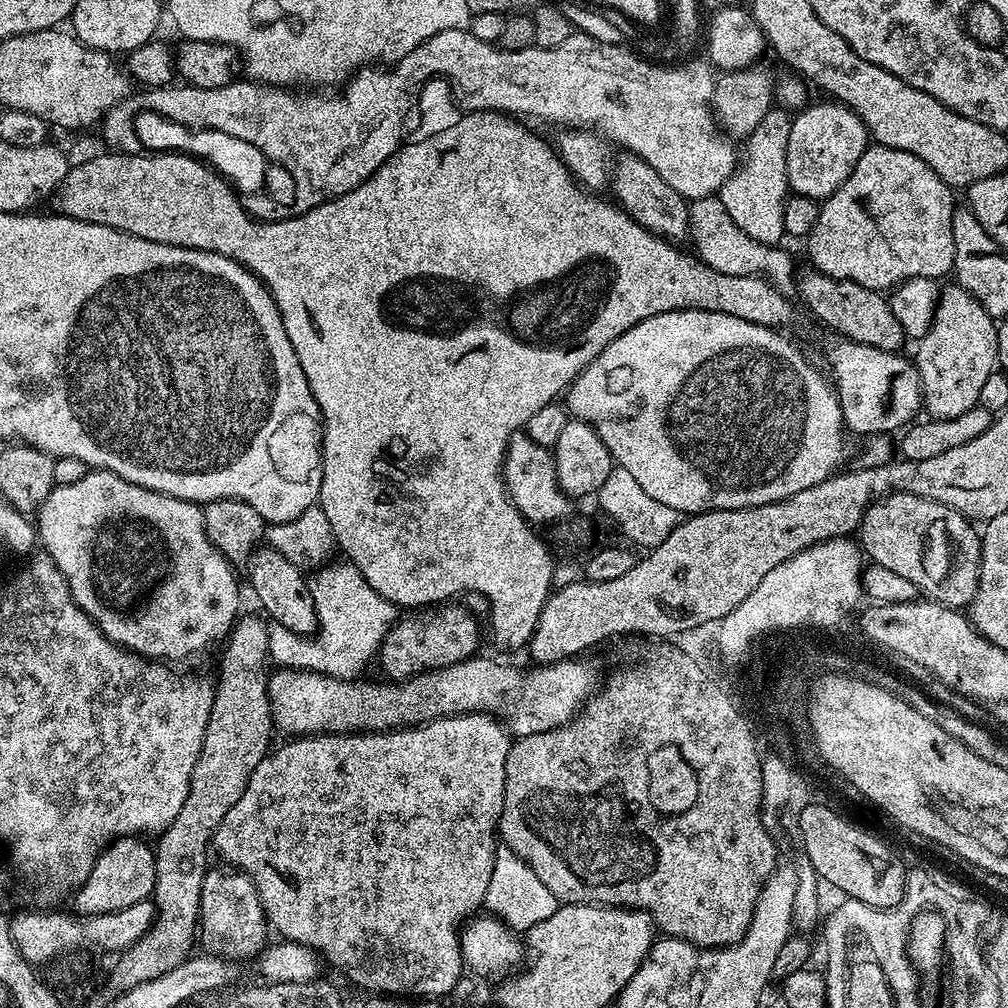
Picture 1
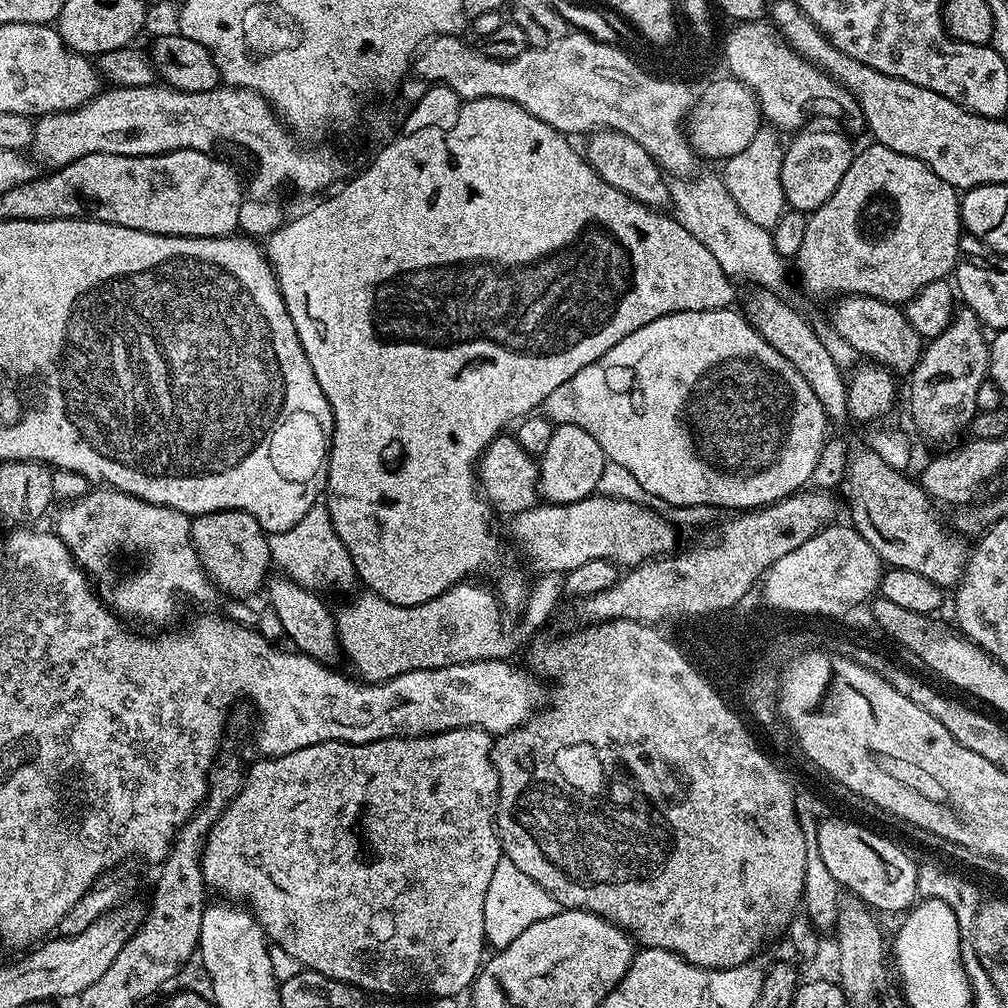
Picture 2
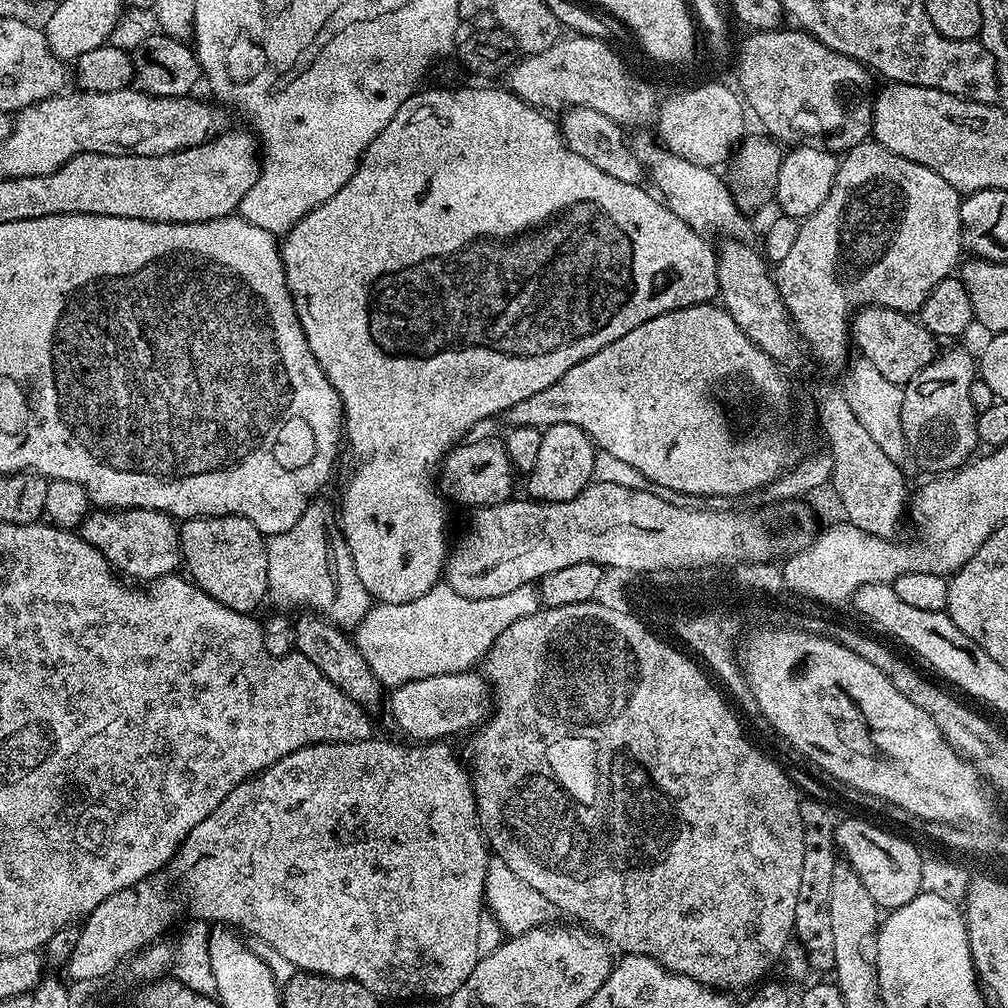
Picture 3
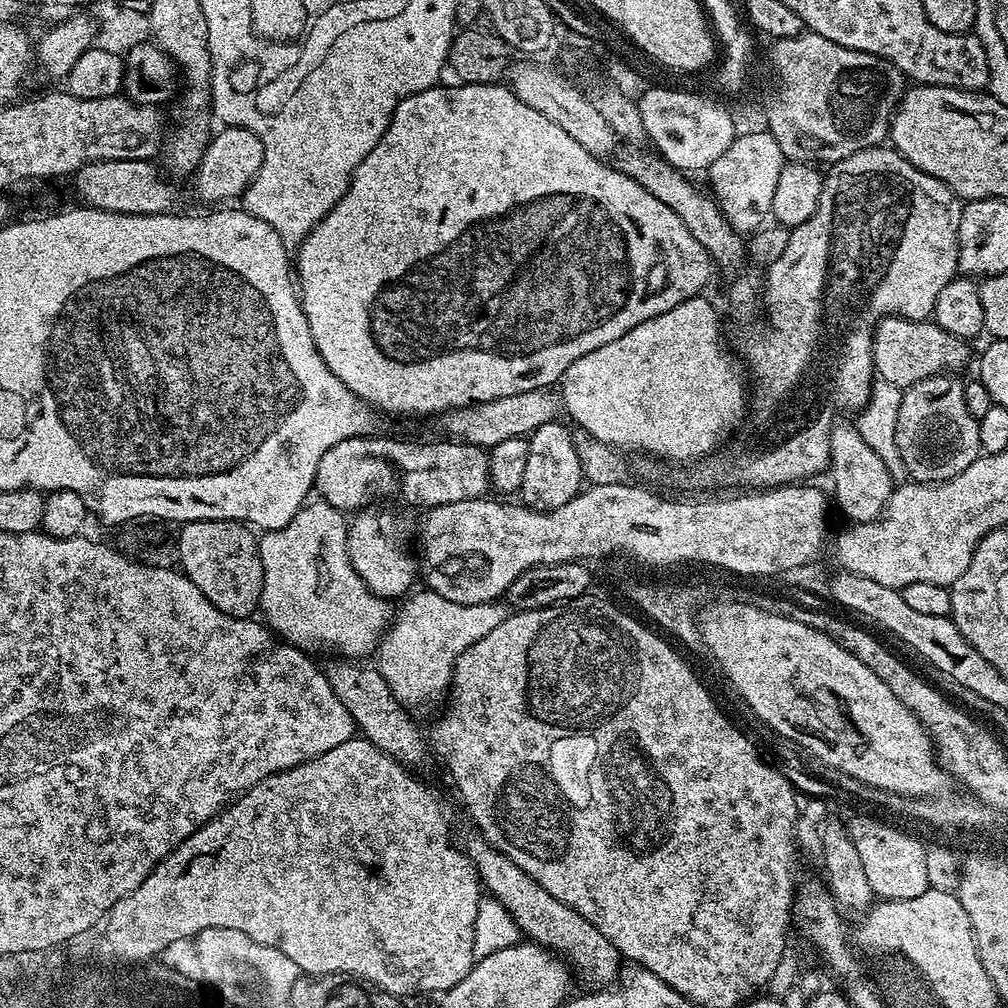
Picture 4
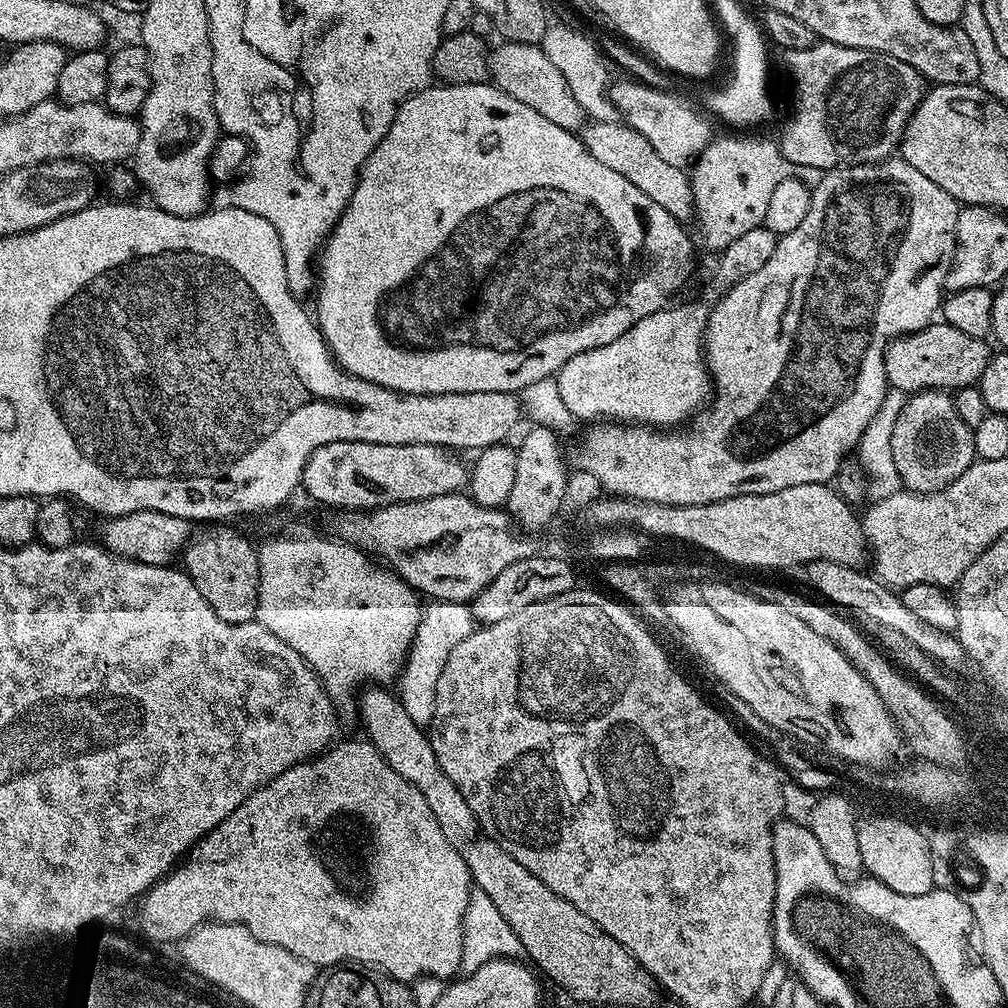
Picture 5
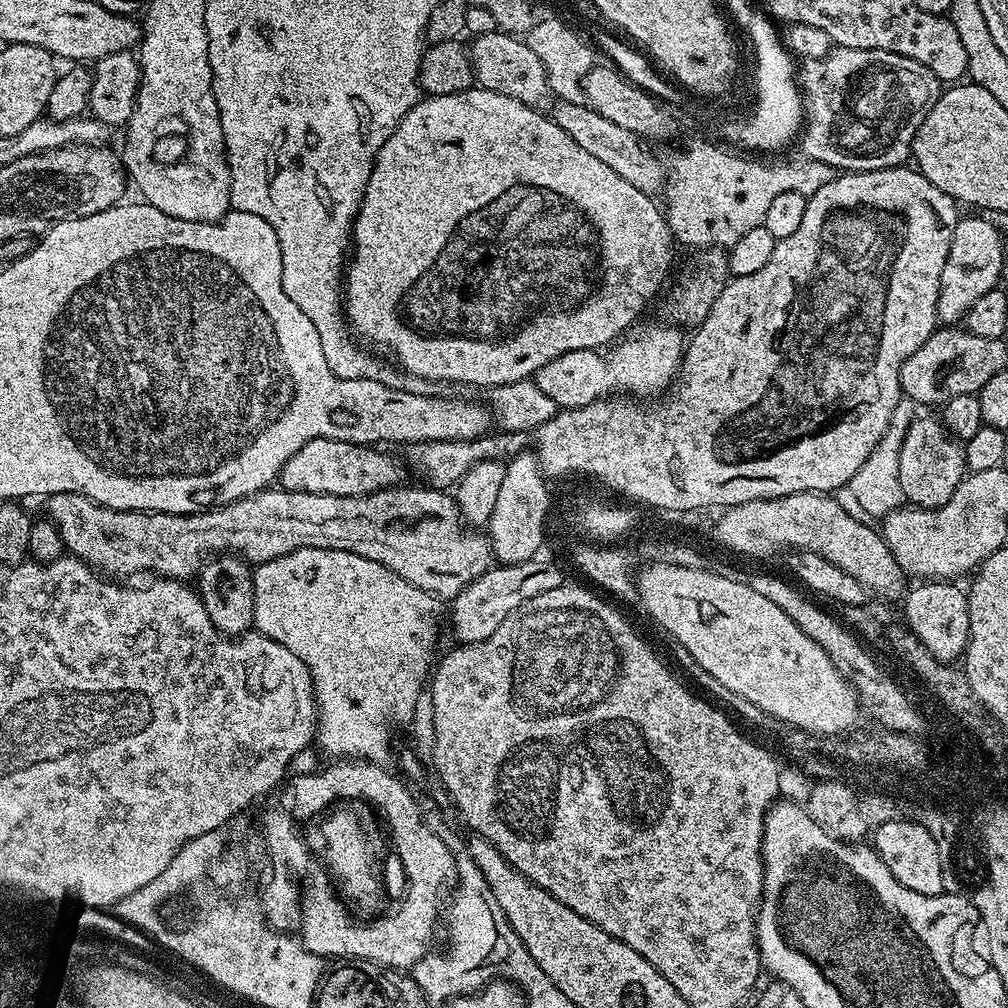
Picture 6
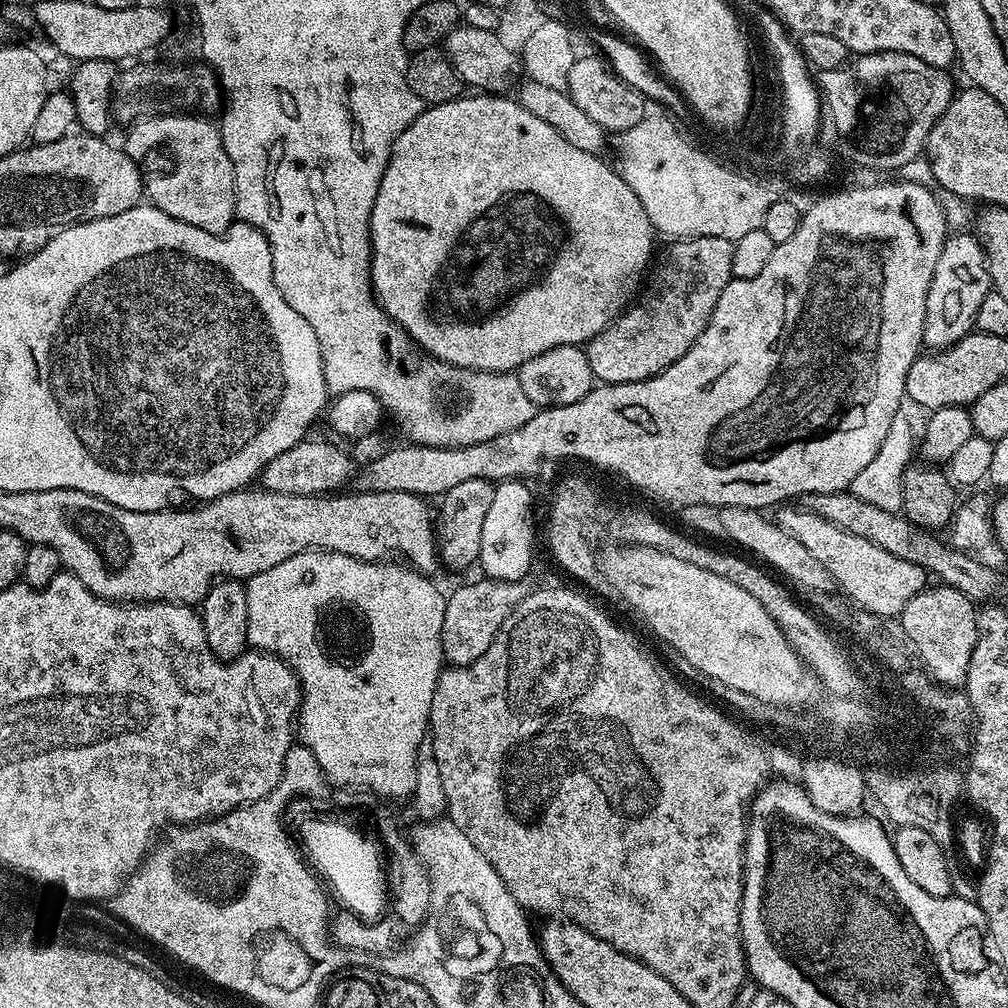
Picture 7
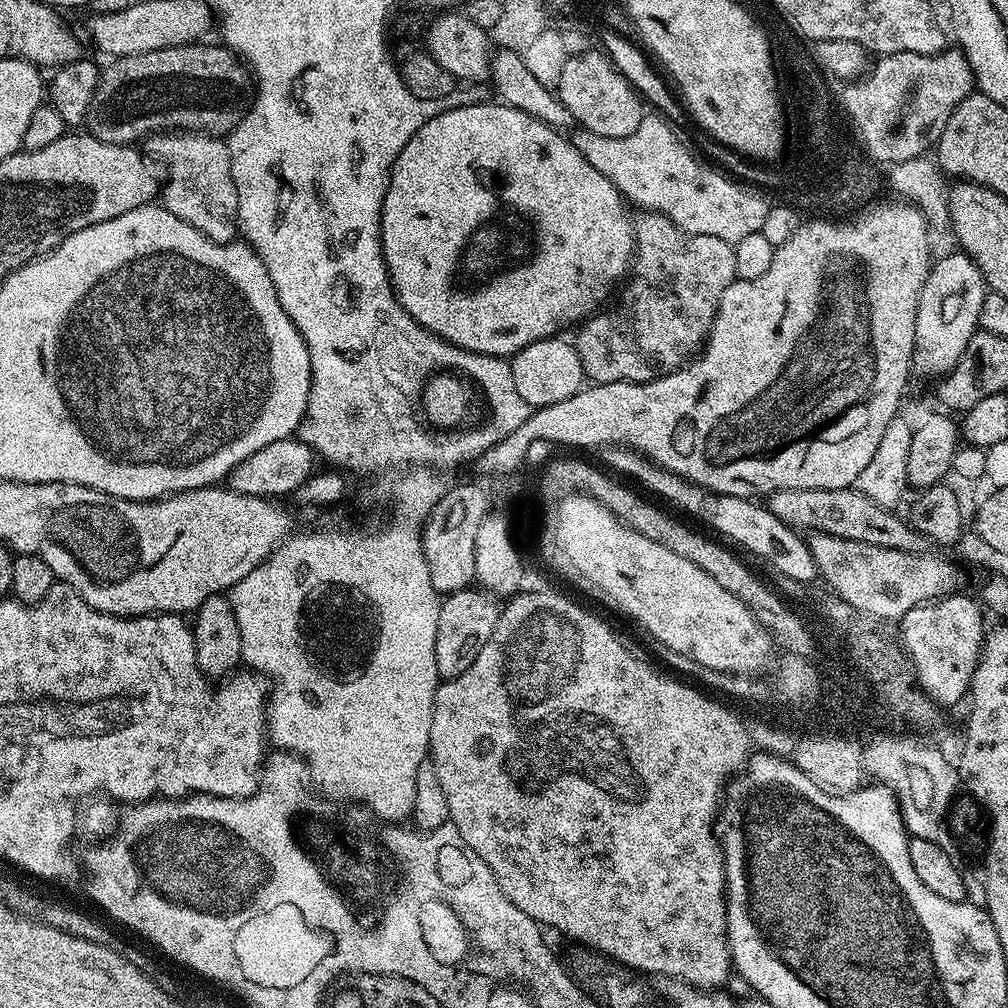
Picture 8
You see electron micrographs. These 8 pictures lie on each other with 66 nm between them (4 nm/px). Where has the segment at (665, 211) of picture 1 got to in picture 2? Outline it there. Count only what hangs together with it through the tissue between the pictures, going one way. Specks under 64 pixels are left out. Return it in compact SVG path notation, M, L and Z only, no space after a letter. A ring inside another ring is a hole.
M596 130L589 136L592 137L589 138L588 145L582 148L583 155L588 165L602 179L610 182L614 190L622 190L622 194L642 202L648 208L660 210L665 207L663 204L669 203L669 181L662 173L656 159L646 150L642 150L642 146L634 142L634 138L626 138L626 134L607 130Z

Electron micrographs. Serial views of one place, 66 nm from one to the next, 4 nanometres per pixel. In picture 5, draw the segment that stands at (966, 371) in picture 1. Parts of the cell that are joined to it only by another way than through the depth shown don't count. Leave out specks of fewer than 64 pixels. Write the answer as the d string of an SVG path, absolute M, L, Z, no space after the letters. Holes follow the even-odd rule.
M944 390L918 392L905 399L902 414L898 414L898 422L894 422L894 438L890 446L894 449L894 466L898 469L900 483L910 492L942 492L978 459L973 428L962 422L955 399Z

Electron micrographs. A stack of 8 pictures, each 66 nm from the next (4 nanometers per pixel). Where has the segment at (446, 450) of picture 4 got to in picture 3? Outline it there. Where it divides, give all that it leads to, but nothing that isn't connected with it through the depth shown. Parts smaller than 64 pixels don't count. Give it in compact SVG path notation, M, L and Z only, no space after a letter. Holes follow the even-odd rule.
M503 439L471 440L455 445L444 457L438 469L438 484L443 495L449 501L457 500L460 504L472 504L476 508L513 499L512 487L515 486L517 477Z

